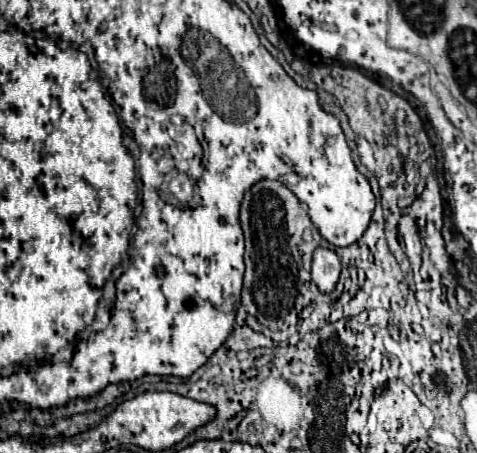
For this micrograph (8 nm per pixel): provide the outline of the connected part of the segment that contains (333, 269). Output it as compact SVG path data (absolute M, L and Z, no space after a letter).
M319 247L313 253L313 267L311 277L321 293L331 293L341 275L341 261L333 249Z

